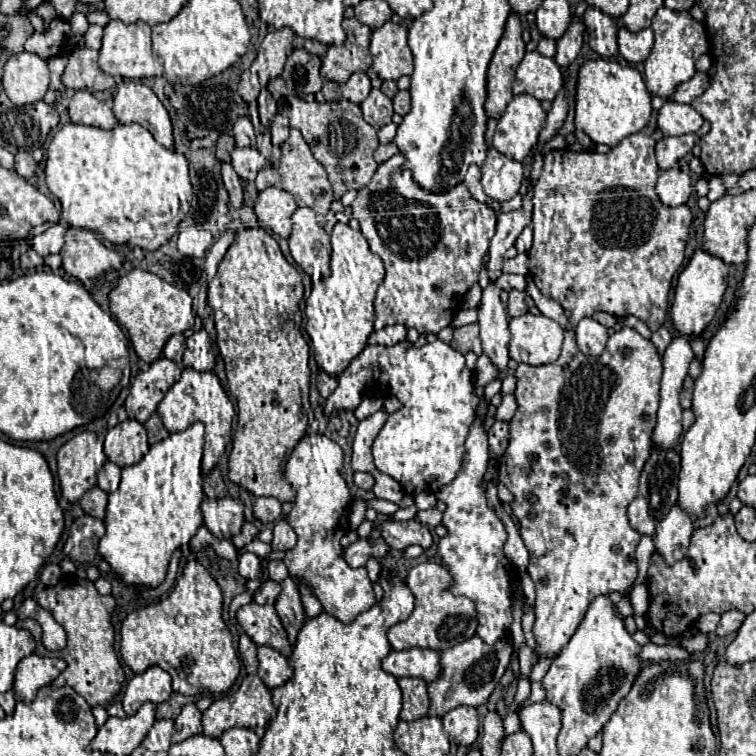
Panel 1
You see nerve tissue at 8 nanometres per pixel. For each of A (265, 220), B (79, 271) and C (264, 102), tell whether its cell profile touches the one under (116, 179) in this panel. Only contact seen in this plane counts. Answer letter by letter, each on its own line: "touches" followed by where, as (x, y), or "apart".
A: apart
B: touches (94, 232)
C: apart

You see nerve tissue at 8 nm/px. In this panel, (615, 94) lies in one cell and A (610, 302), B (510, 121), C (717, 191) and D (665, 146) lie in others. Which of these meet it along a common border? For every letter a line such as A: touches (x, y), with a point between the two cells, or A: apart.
A: touches (630, 134)
B: apart
C: apart
D: apart

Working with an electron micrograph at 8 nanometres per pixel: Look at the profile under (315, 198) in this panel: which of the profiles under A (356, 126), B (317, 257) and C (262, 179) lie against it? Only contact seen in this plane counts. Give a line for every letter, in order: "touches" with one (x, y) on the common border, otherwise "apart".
A: touches (316, 160)
B: touches (310, 208)
C: touches (280, 176)

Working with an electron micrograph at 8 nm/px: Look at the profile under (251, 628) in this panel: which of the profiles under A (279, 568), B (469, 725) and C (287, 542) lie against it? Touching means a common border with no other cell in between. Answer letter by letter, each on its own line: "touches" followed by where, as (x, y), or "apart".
A: apart
B: apart
C: apart

